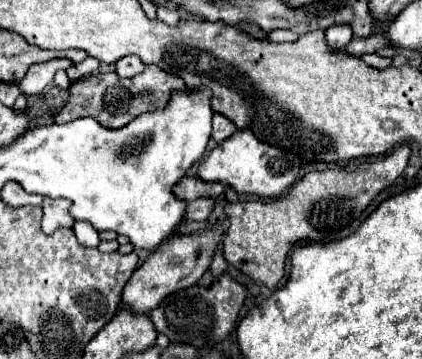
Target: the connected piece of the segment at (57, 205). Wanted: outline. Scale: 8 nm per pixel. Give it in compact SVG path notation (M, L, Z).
M44 197L42 209L44 209L44 217L42 217L42 231L44 233L52 233L60 227L72 227L74 225L74 217L68 211L70 203L66 199Z

